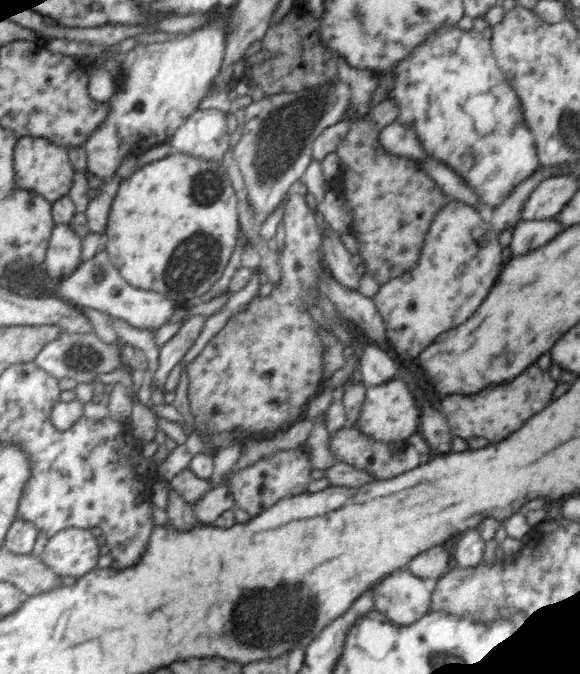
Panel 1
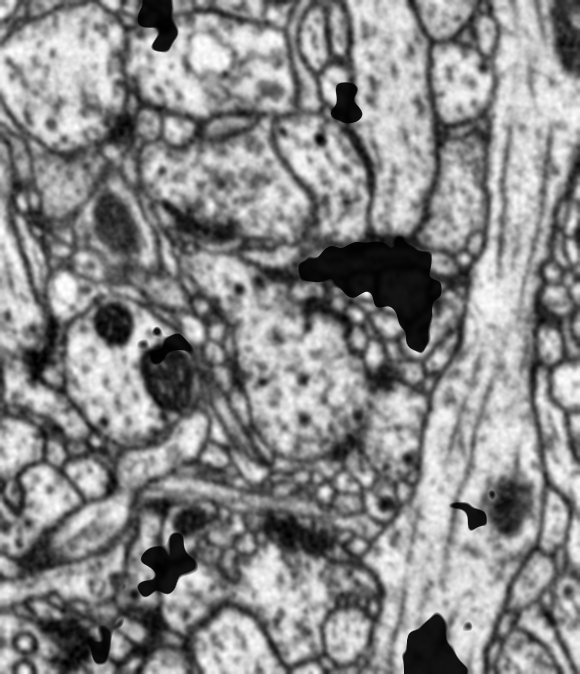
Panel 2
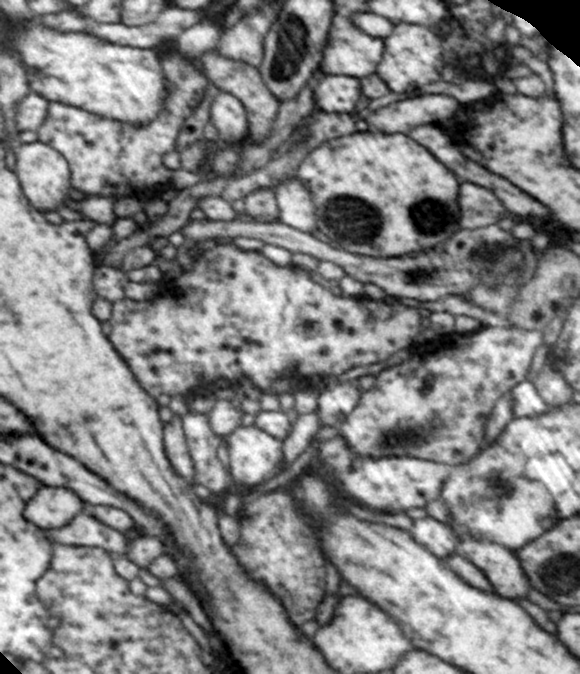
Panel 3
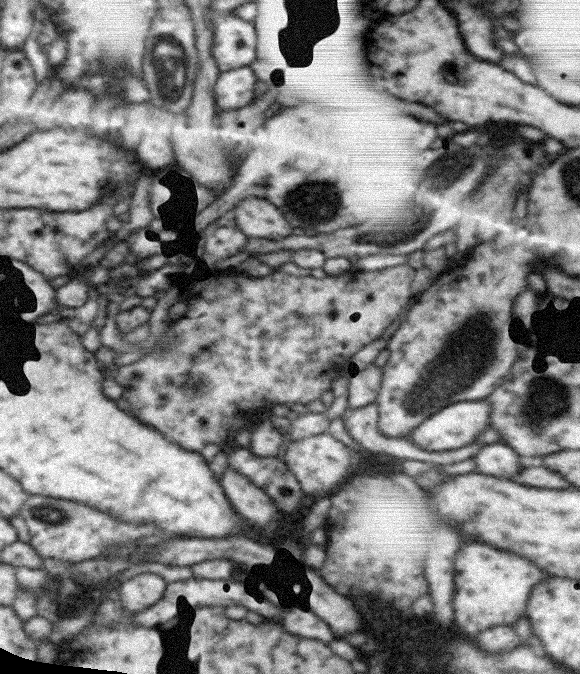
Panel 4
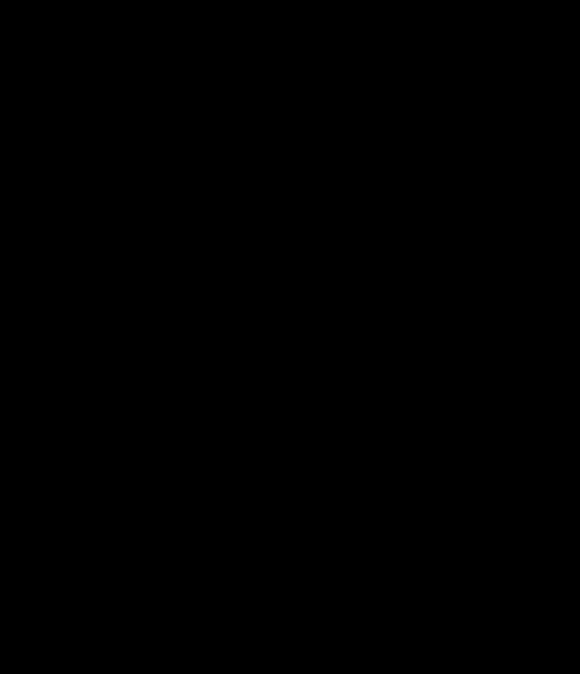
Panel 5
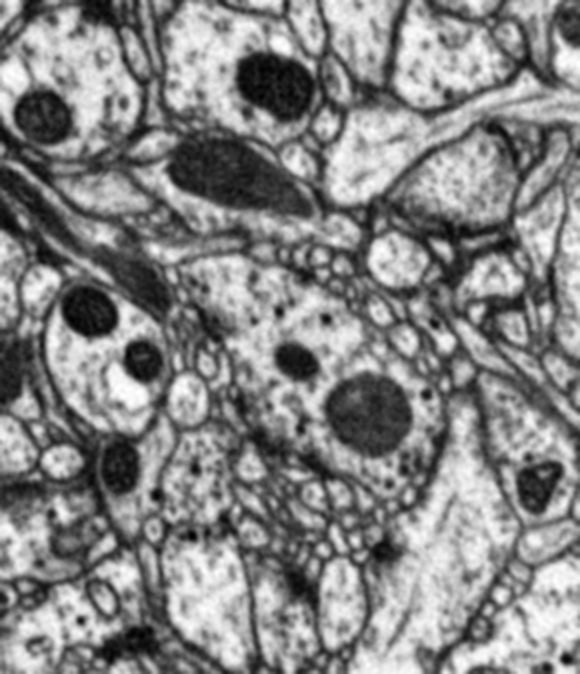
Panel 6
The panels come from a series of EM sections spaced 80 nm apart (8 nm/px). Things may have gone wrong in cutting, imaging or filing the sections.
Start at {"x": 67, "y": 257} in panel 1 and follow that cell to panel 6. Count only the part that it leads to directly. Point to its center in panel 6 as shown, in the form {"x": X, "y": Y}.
{"x": 64, "y": 462}

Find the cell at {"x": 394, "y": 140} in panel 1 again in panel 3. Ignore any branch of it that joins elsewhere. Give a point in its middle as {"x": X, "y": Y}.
{"x": 527, "y": 402}

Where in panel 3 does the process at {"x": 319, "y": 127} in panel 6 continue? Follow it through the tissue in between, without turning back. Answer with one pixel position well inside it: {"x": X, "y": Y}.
{"x": 437, "y": 539}

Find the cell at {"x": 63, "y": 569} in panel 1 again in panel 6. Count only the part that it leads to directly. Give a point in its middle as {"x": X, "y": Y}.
{"x": 343, "y": 602}

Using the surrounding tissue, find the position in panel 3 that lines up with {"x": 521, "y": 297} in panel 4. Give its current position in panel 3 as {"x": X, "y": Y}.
{"x": 512, "y": 387}

